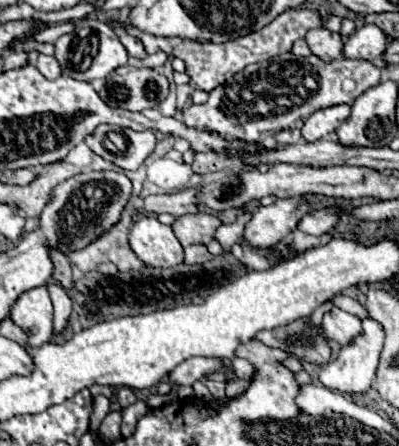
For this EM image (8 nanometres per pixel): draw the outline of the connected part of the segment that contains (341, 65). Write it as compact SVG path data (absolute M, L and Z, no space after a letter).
M291 52L275 56L273 60L261 62L261 64L251 64L243 72L237 74L227 84L217 86L211 90L209 100L205 104L193 104L187 110L183 110L183 122L189 128L197 130L207 130L219 134L227 142L247 142L247 144L257 144L259 134L263 132L279 132L279 130L291 130L291 128L303 128L305 120L315 112L323 110L329 106L337 104L353 104L359 94L363 94L367 88L373 88L379 84L381 78L381 66L377 62L369 60L351 60L351 58L341 58L335 62L323 62L317 56L309 58L297 58Z

